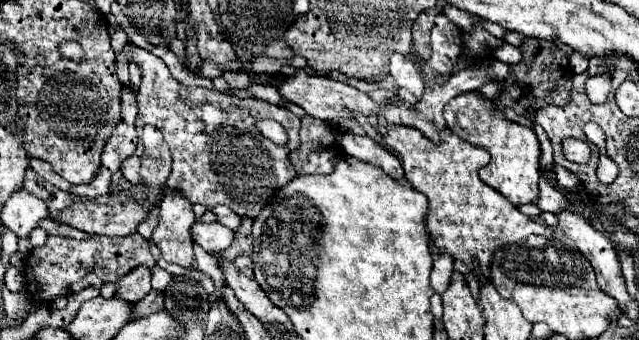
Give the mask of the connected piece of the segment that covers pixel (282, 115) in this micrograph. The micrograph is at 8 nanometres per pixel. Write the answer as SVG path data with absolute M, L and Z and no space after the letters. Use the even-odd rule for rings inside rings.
M131 43L125 45L123 53L143 71L137 91L137 129L143 125L159 127L173 155L173 171L163 185L163 191L179 189L189 201L201 203L207 209L227 205L237 215L255 219L269 197L297 175L289 161L289 151L299 149L301 145L301 121L289 109L281 109L261 99L239 99L203 87L185 87L171 77L167 65L153 53ZM259 119L275 119L285 125L289 143L279 147L265 139L255 129Z

